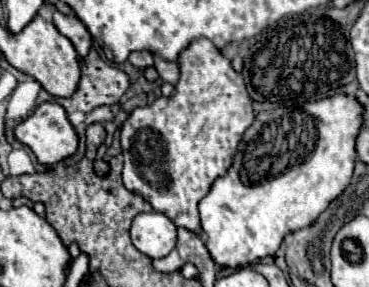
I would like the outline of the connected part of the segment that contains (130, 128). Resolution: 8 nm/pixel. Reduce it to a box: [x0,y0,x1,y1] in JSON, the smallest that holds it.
[121,39,255,235]

